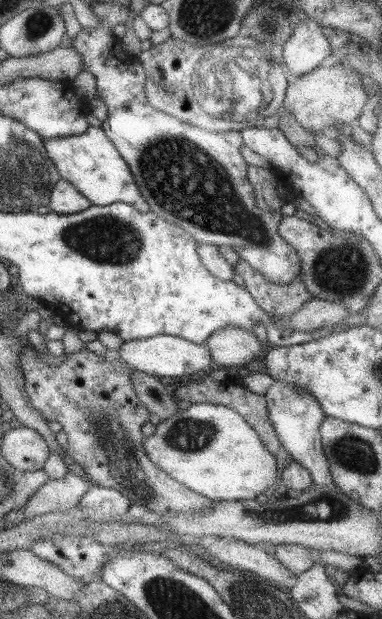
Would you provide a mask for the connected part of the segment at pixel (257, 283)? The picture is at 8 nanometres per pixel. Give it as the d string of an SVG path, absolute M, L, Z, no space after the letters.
M241 259L233 266L233 272L242 277L245 289L271 318L288 318L313 298L299 274L286 284L274 284Z

